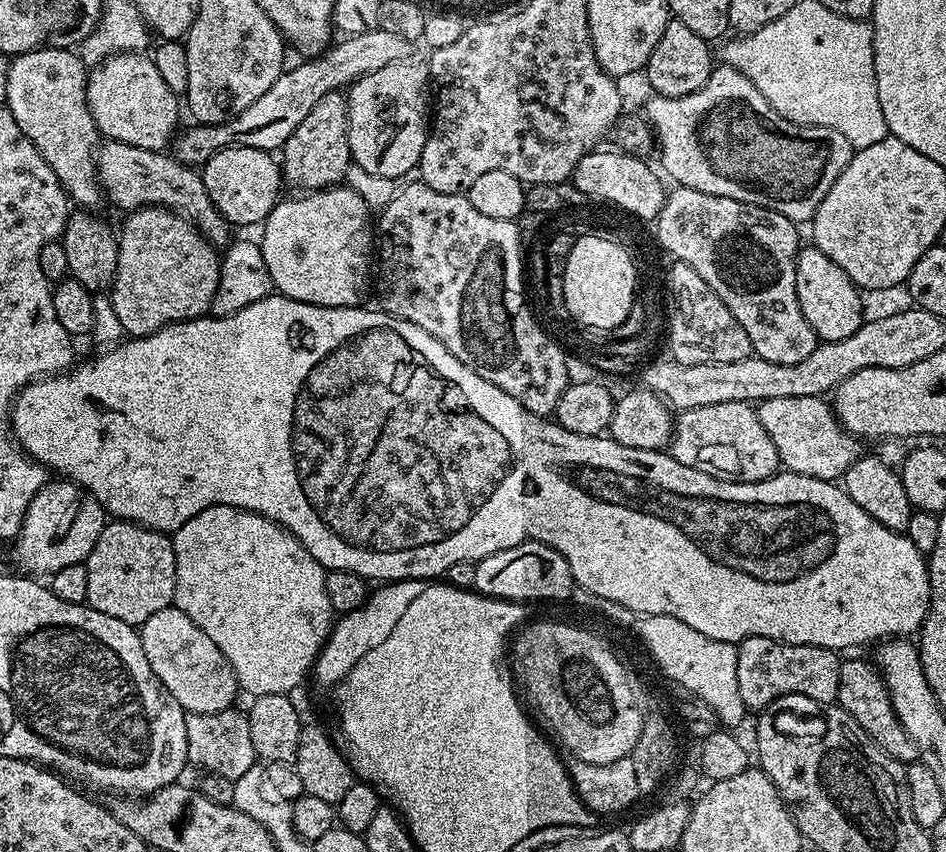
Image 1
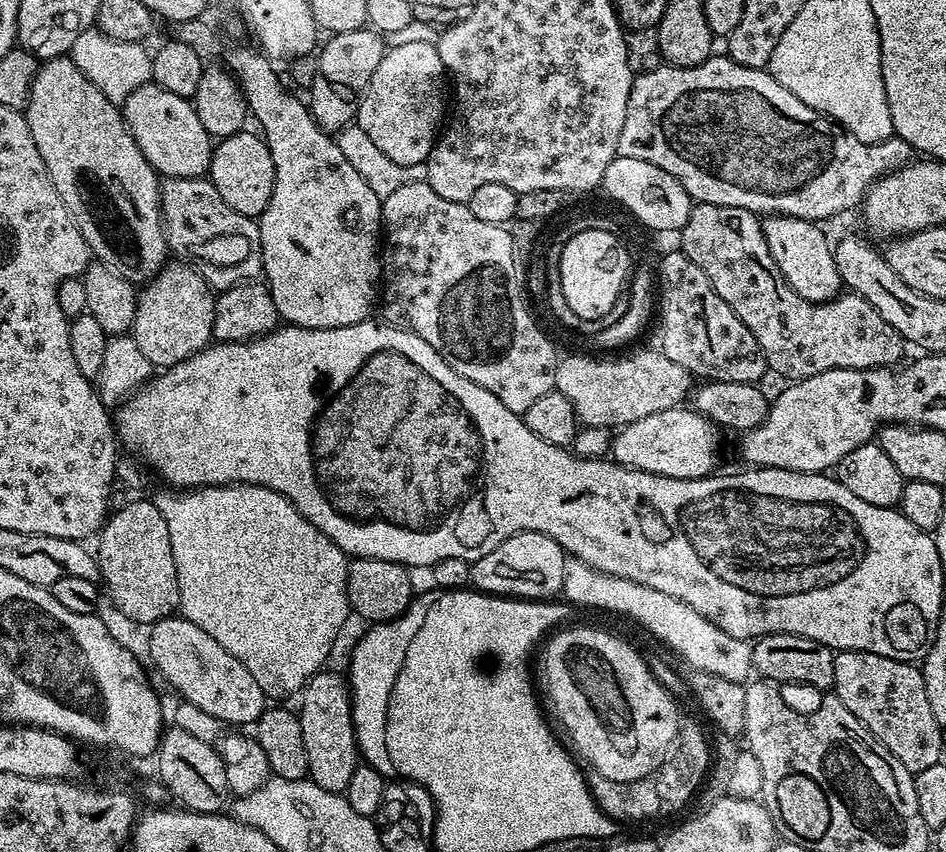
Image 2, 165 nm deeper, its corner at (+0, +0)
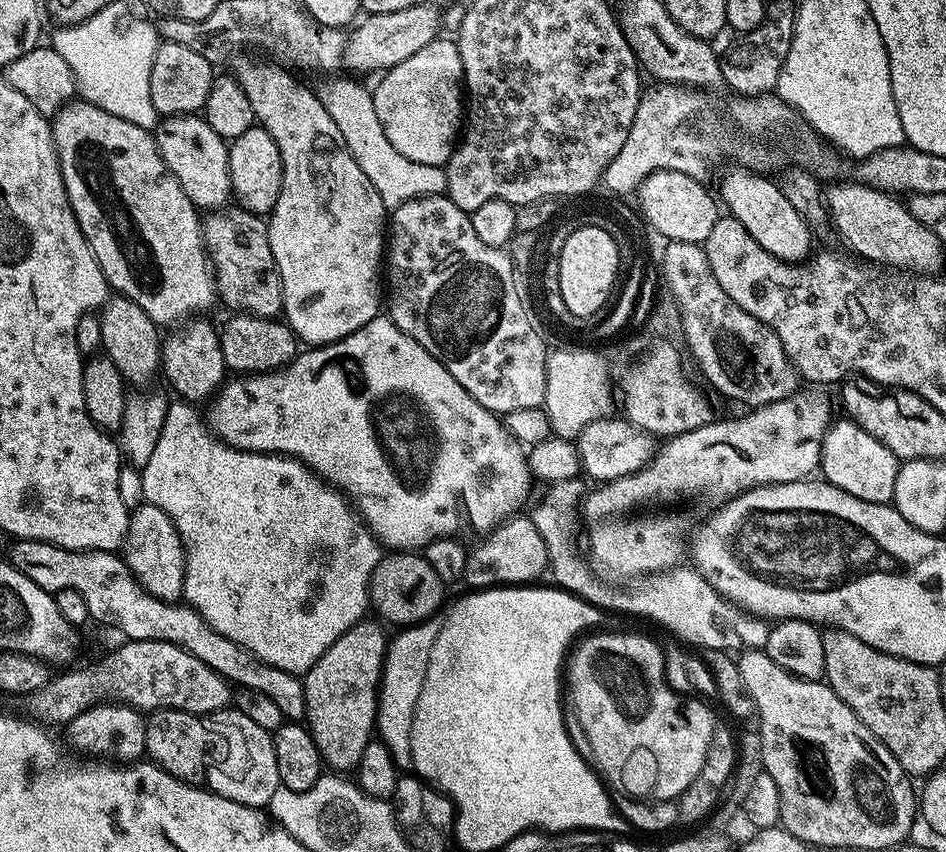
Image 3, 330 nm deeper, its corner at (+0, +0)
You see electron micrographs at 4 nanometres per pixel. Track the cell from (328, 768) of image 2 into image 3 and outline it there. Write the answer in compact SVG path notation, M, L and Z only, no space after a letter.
M365 618L361 620L360 623L355 624L350 630L346 630L346 634L342 634L342 638L335 640L326 650L326 654L322 654L322 658L318 658L318 662L314 662L314 666L310 666L310 670L303 673L302 676L304 693L306 694L306 727L314 738L314 746L318 746L321 761L323 761L327 767L328 764L332 767L329 769L335 770L340 774L351 773L358 766L358 762L362 758L362 750L366 750L366 746L374 739L376 707L380 701L380 675L384 672L384 656L388 652L388 641L390 636L389 633L384 633L385 625L383 623L377 622L375 619L372 619L372 621L371 619L372 618Z

